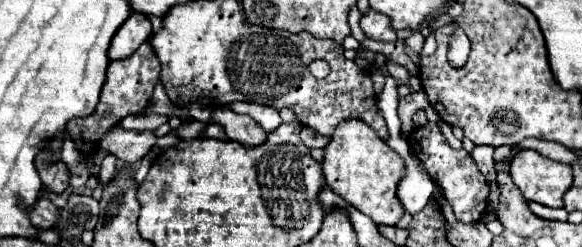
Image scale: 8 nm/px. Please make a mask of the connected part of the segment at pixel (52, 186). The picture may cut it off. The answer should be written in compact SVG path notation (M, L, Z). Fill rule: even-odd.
M43 152L37 158L37 166L39 166L41 180L43 180L43 188L47 192L53 192L53 194L63 194L69 188L69 172L67 172L67 166L63 162L47 164L47 162L43 162L43 160L47 160L45 156L47 154Z

